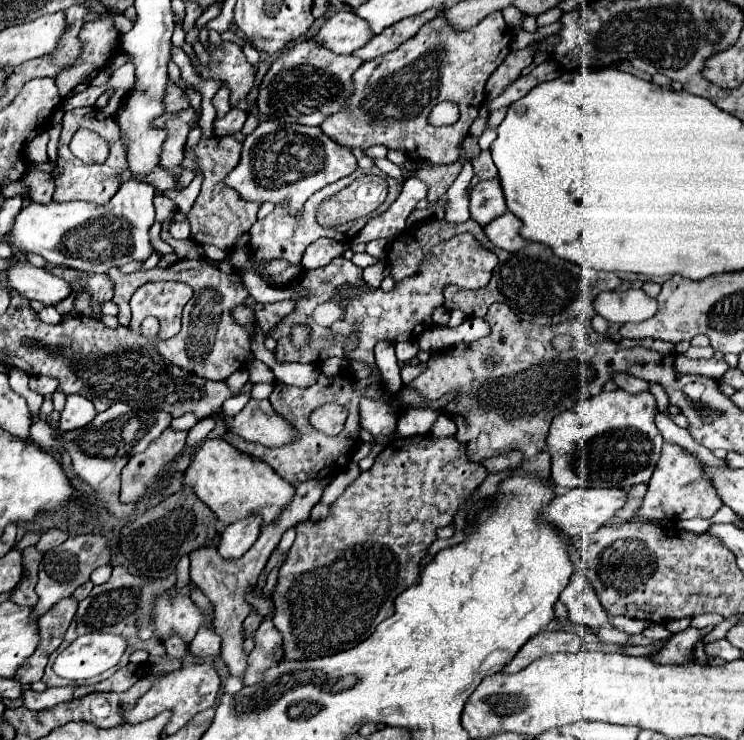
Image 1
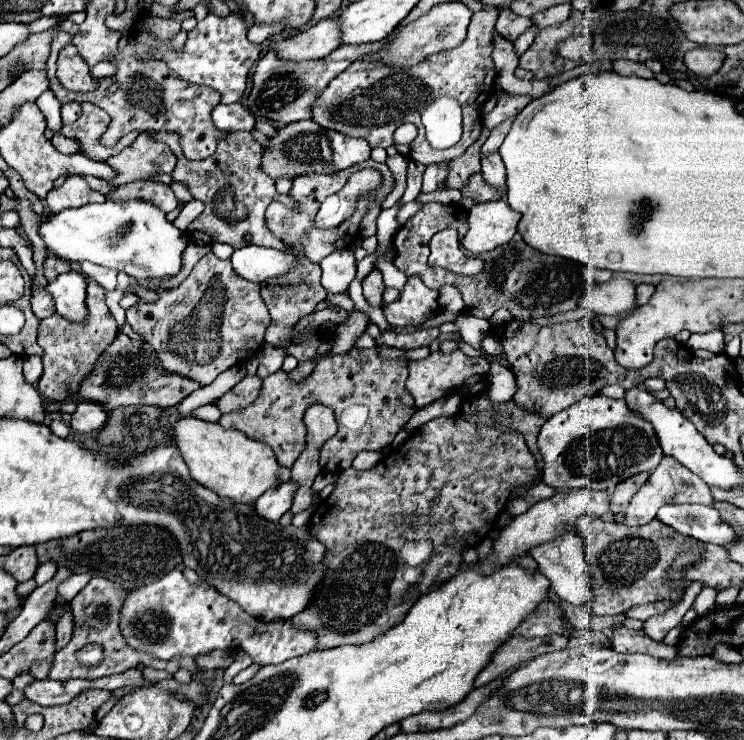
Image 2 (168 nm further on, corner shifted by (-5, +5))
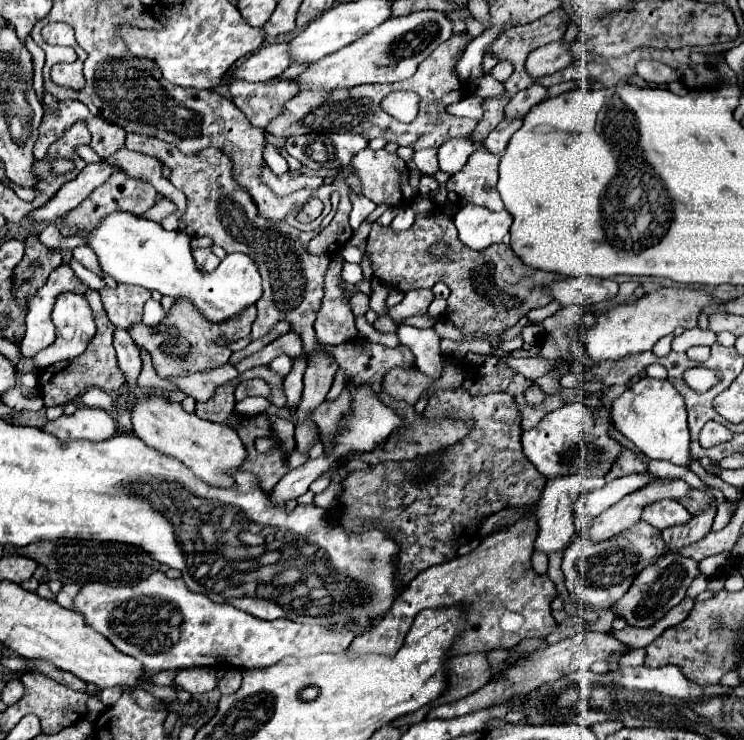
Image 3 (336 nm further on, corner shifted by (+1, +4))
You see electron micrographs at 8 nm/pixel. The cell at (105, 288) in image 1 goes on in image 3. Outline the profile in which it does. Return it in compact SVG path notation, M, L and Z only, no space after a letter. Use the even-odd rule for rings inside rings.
M87 291L85 293L91 309L93 309L93 317L97 331L93 339L89 341L87 349L75 357L73 361L63 361L63 363L55 363L49 365L45 369L39 371L39 393L45 401L45 407L53 407L53 405L67 405L71 403L75 397L79 397L87 387L101 387L103 391L113 391L113 389L121 389L125 383L125 377L117 365L117 357L115 357L115 349L113 347L113 333L116 327L109 321L107 313L101 305L101 295L97 291Z

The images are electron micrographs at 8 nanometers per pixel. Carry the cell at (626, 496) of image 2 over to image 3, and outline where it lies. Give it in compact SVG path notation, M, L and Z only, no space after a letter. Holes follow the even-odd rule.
M627 449L627 453L621 455L621 461L617 461L617 465L613 465L613 469L605 475L605 481L615 481L617 477L625 477L625 475L637 475L637 473L645 473L647 465L635 457L633 451Z

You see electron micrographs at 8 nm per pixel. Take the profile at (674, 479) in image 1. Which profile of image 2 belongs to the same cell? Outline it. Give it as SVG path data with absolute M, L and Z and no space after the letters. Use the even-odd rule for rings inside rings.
M663 456L661 464L655 468L655 472L651 472L649 480L631 498L631 504L623 512L623 522L629 524L629 526L641 526L641 524L651 522L661 506L665 506L665 504L683 504L683 502L697 502L697 504L709 504L711 506L713 496L709 492L709 486L699 476L695 476L691 470L681 466L671 456Z

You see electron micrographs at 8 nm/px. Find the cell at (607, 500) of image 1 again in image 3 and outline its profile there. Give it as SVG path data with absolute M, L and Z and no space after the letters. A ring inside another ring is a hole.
M523 517L515 525L491 533L469 555L425 569L415 577L405 591L395 599L389 613L373 631L353 639L349 651L353 653L385 653L393 655L405 639L413 617L427 607L447 607L461 601L469 613L465 633L453 645L449 655L489 653L493 649L511 649L525 637L545 639L555 631L557 621L551 615L551 601L557 591L549 579L541 579L531 569L533 543L537 539L537 517Z

